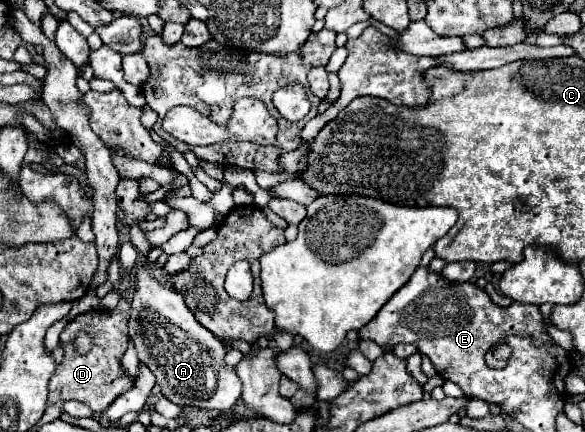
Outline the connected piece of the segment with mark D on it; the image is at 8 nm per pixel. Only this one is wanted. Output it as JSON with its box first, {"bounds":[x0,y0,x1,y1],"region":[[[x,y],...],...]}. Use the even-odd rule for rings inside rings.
{"bounds":[48,298,132,412],"region":[[[124,298],[118,302],[116,310],[112,310],[112,312],[98,314],[98,310],[90,310],[86,314],[76,316],[72,322],[68,322],[64,332],[60,334],[60,342],[64,344],[64,358],[62,358],[60,366],[56,368],[54,376],[50,378],[48,404],[54,404],[58,400],[62,400],[62,402],[78,400],[78,402],[84,402],[86,406],[90,406],[94,412],[102,412],[120,394],[130,390],[132,378],[122,370],[122,366],[118,362],[128,346],[128,302]],[[80,330],[88,332],[92,338],[92,348],[88,354],[78,354],[72,346],[74,338]]]}

